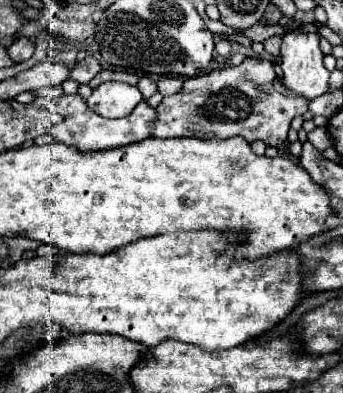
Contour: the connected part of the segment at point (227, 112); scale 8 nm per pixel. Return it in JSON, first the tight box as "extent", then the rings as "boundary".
{"extent":[151,57,309,147],"boundary":[[[255,57],[245,59],[237,67],[213,69],[199,77],[187,79],[183,83],[183,89],[177,93],[177,97],[173,97],[171,103],[163,99],[161,105],[157,107],[157,119],[153,123],[151,133],[155,137],[199,137],[199,139],[231,139],[239,135],[249,143],[255,139],[261,139],[265,145],[281,147],[287,141],[289,123],[293,121],[293,117],[303,115],[307,111],[309,101],[303,97],[283,97],[281,93],[273,89],[273,79],[275,79],[273,63],[257,61]]]}

